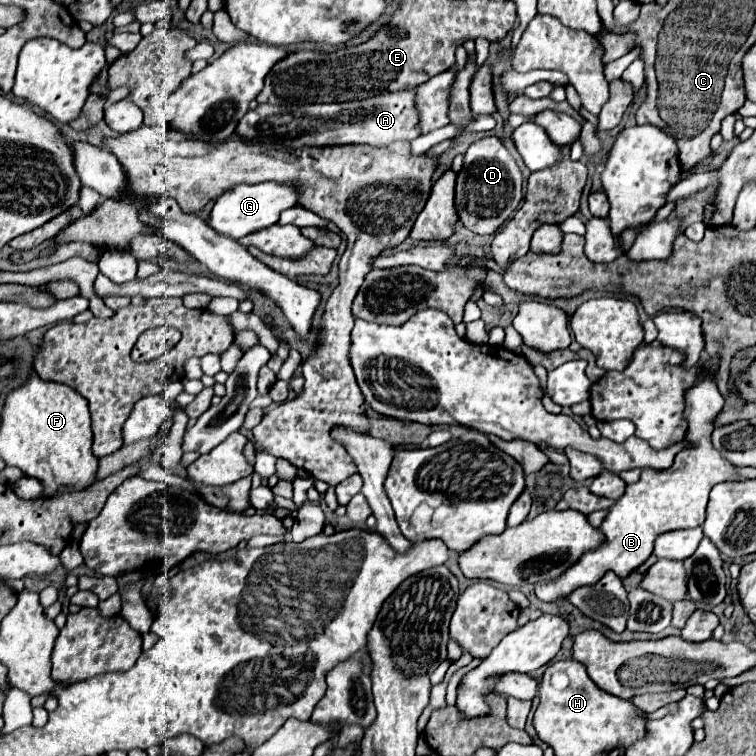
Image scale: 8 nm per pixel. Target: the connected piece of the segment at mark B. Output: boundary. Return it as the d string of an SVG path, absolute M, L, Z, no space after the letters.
M709 359L709 363L711 369L707 369L697 379L697 383L685 391L685 439L691 445L675 455L675 461L669 469L643 469L641 479L627 485L623 497L611 507L609 515L601 523L601 531L605 533L605 545L601 545L593 553L585 553L579 563L567 569L567 573L563 573L563 577L555 579L553 583L537 585L535 593L541 601L557 601L561 597L567 597L567 593L571 593L571 589L579 585L593 585L595 581L599 581L599 577L603 577L607 569L615 571L619 577L629 575L653 553L653 541L659 533L703 525L709 491L719 481L741 479L735 473L733 465L723 459L711 443L711 431L715 429L715 419L721 413L725 399L717 385L719 359Z

